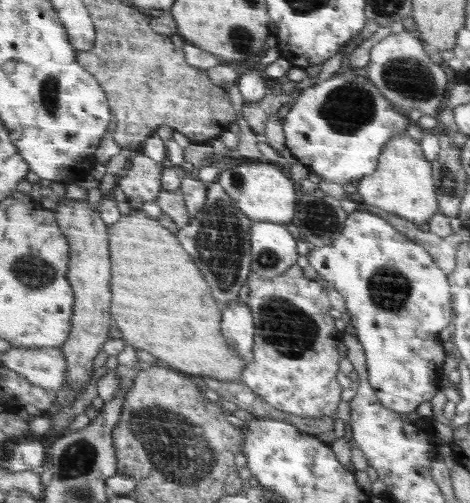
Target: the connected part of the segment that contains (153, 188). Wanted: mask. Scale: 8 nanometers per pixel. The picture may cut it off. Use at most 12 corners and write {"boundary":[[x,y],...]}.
{"boundary":[[141,152],[118,177],[133,210],[164,192],[163,162]]}

